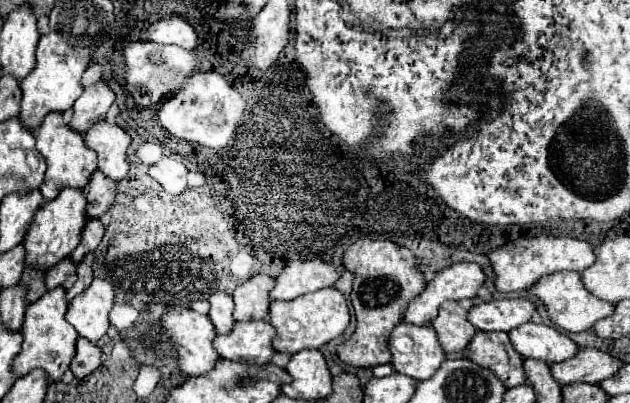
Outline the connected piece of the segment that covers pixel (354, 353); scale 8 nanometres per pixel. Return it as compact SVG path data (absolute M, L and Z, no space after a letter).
M361 238L343 252L343 266L353 278L351 304L357 318L355 334L337 346L337 356L341 362L351 366L373 368L377 364L389 364L391 352L387 348L387 338L395 324L401 322L403 308L425 290L425 280L417 270L415 256L411 250L397 246L387 240Z

